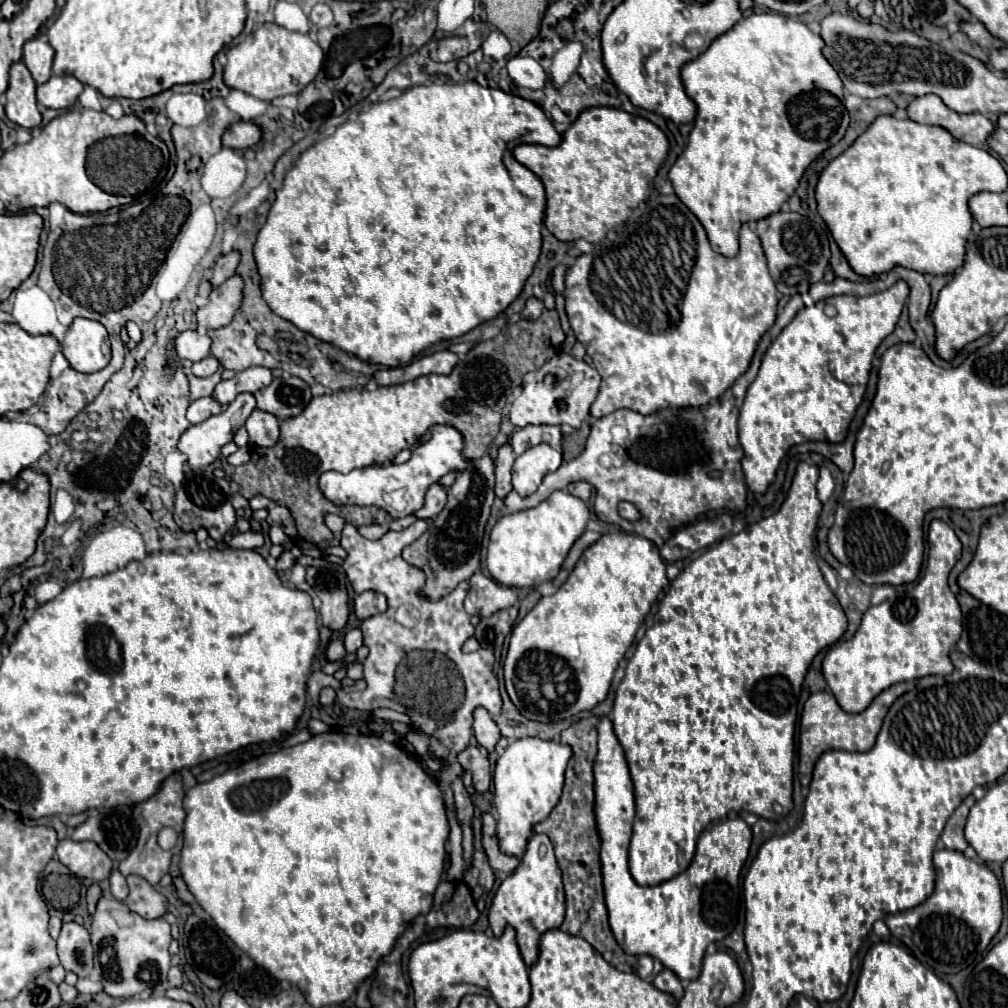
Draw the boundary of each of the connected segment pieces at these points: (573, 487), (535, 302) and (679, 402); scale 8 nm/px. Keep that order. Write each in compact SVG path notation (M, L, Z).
M573 482L573 484L569 484L569 492L573 496L579 496L581 500L589 500L591 484L587 484L587 482Z
M529 298L525 308L523 308L523 312L521 312L521 316L525 320L537 320L543 310L545 310L545 306L543 306L543 302L539 298Z
M653 196L651 200L645 202L645 206L641 208L641 218L633 220L633 222L625 222L621 228L613 230L607 234L605 242L597 244L593 252L589 254L581 254L577 258L577 262L567 270L565 276L565 308L569 312L569 322L571 328L577 336L577 340L581 344L585 344L585 352L587 356L591 356L593 366L597 368L599 376L601 376L601 388L599 394L595 398L595 402L591 404L591 414L595 418L607 416L615 410L627 408L633 412L639 412L643 416L647 414L655 414L659 410L665 408L687 408L687 406L707 406L711 400L719 398L727 388L731 388L731 384L745 374L745 370L751 364L751 358L757 350L759 340L763 338L763 334L775 324L775 314L777 314L777 288L775 282L767 270L767 260L761 248L761 242L757 238L757 234L749 228L749 224L741 226L739 232L739 254L735 258L725 258L719 256L711 250L705 228L701 226L701 222L695 218L695 214L675 196Z

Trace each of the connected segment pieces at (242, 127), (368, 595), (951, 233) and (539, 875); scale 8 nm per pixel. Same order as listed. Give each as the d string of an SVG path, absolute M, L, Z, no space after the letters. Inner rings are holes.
M237 122L233 124L221 138L223 148L231 148L231 150L247 150L251 146L255 146L261 138L261 130L251 124L251 122Z
M371 590L357 594L353 600L353 610L355 610L359 620L365 620L369 616L385 612L387 610L387 598L379 592L371 592Z
M879 116L867 128L867 132L853 142L851 148L831 160L821 172L815 198L821 218L829 226L831 236L845 254L849 266L857 274L873 278L903 266L921 274L943 276L961 268L967 238L973 226L967 202L973 194L983 190L1007 190L1007 172L987 150L957 142L939 126L917 124L909 118L897 120L893 116Z
M533 834L527 844L527 852L521 858L519 868L501 882L493 904L489 908L489 924L493 934L499 938L505 926L517 930L517 944L527 966L533 966L539 958L539 940L547 930L559 928L565 920L565 890L561 868L557 864L553 844L545 834ZM543 842L543 848L541 848ZM543 850L543 854L541 854Z

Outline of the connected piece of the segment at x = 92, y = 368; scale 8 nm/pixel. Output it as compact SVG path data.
M75 318L61 344L61 352L77 372L91 374L105 368L111 358L111 344L105 326L95 320Z

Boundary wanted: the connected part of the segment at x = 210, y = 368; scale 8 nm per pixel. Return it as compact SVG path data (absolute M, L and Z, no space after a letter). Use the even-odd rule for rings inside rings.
M207 356L207 358L203 358L203 360L193 364L193 374L195 376L211 376L217 368L219 368L217 358L215 356Z

